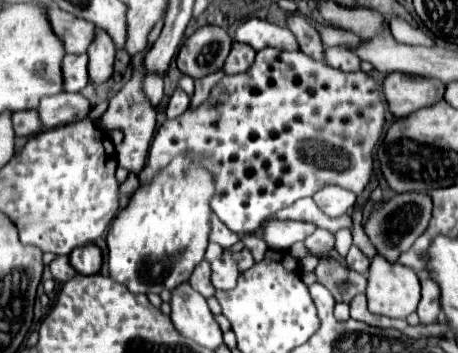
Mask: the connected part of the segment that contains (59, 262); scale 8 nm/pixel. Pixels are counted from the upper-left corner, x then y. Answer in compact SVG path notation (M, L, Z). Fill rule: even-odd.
M56 256L52 262L50 262L50 272L52 272L52 276L54 276L54 280L58 280L58 282L68 282L70 278L74 278L74 274L76 274L76 270L70 266L70 262L68 262L68 256Z

